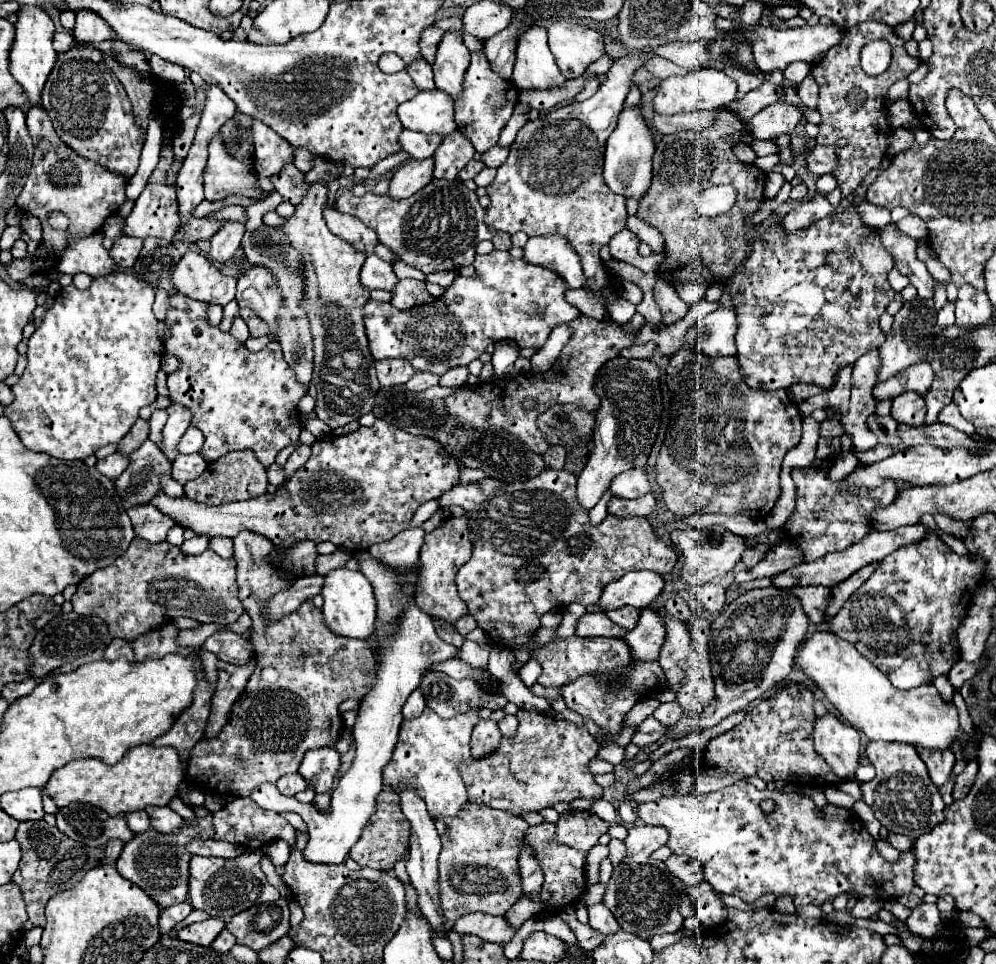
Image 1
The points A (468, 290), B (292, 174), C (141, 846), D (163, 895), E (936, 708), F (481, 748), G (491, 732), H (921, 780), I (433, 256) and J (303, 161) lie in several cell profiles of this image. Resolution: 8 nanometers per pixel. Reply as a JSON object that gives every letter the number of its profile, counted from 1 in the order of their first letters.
{"A":1,"B":2,"C":3,"D":3,"E":4,"F":5,"G":5,"H":6,"I":7,"J":8}

